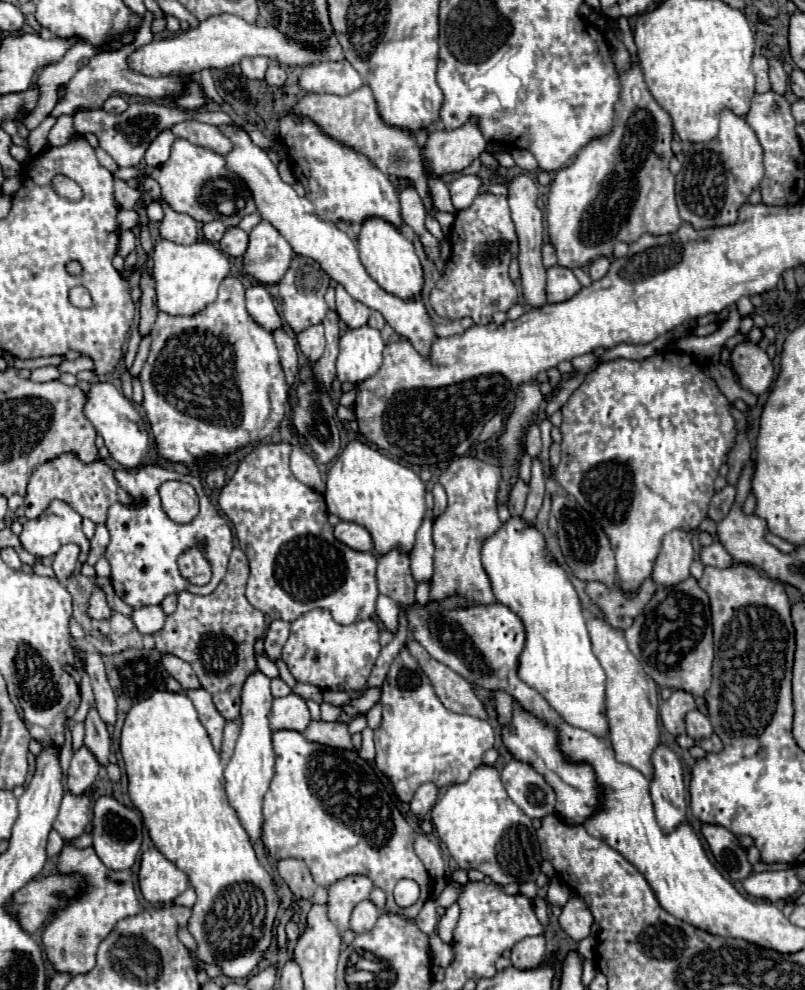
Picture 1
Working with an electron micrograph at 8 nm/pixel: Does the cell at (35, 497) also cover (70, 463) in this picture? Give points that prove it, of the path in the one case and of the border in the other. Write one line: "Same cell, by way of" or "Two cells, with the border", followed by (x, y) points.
Same cell, by way of (70, 478)

